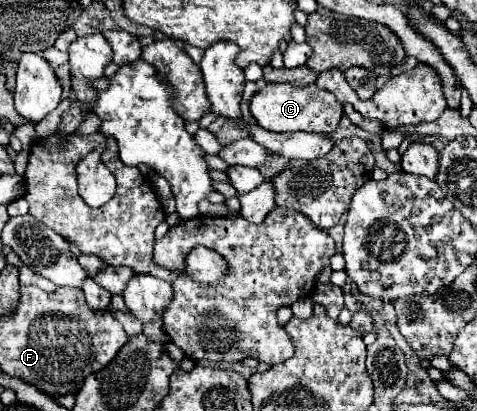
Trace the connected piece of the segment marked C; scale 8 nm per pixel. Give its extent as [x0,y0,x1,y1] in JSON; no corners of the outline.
[251,83,343,133]

